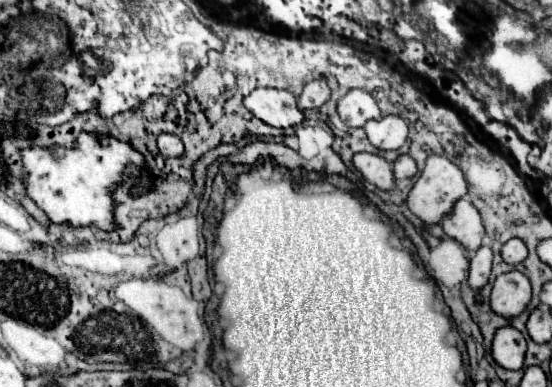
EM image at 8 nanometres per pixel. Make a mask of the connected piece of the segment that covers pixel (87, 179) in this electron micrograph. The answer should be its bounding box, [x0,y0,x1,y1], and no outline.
[20,131,146,231]

